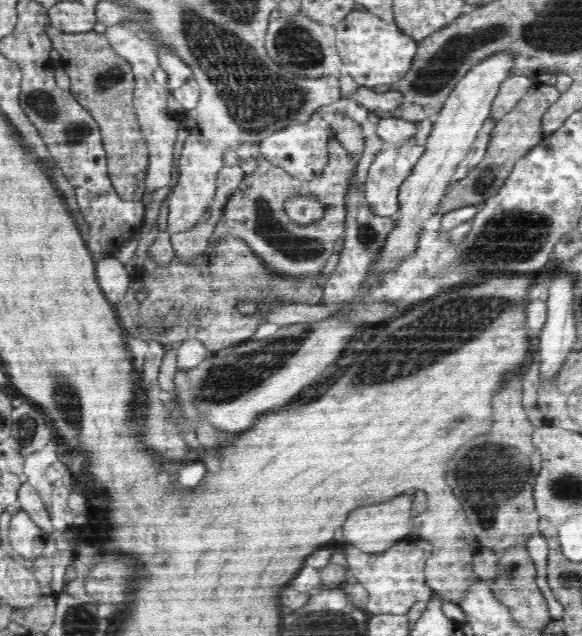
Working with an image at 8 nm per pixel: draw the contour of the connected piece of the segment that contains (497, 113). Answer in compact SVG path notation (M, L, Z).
M510 75L502 82L496 98L491 104L490 118L500 121L525 97L529 88L537 85L535 77L526 75Z

